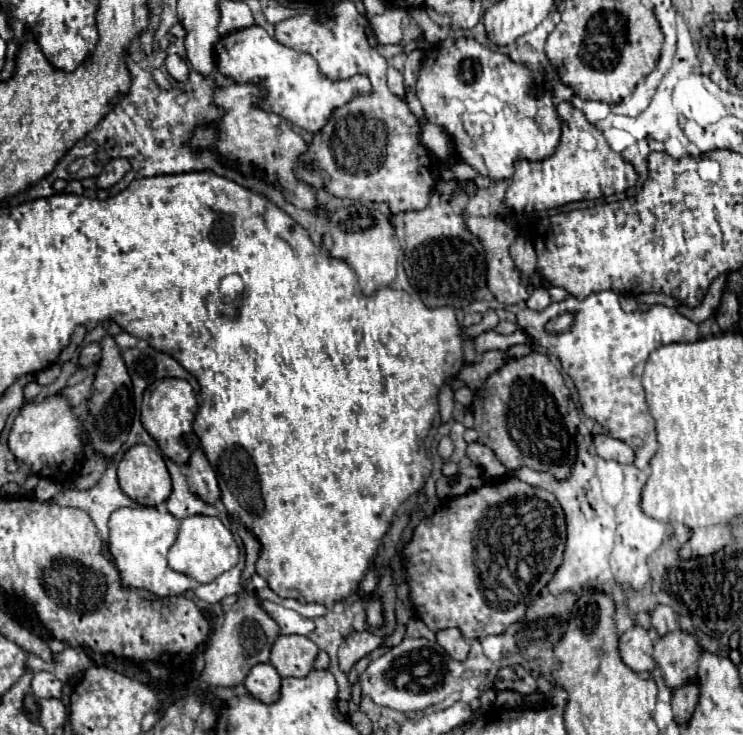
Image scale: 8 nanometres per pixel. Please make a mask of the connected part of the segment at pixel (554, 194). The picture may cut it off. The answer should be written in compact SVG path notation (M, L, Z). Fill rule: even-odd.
M562 101L556 111L562 119L562 139L556 153L544 161L516 163L512 183L504 195L504 207L514 214L554 209L582 199L618 195L634 187L638 181L634 167L610 149L602 131L598 131L580 109L576 109L570 101Z

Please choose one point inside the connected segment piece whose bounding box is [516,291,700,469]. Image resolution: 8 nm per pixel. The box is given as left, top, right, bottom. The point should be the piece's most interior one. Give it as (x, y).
(605, 351)

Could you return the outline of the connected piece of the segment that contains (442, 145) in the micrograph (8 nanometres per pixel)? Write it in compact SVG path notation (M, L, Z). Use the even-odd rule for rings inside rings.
M422 123L424 131L422 131L422 143L428 147L430 153L434 153L436 159L446 161L448 159L448 135L438 127L438 125L430 125L430 123Z

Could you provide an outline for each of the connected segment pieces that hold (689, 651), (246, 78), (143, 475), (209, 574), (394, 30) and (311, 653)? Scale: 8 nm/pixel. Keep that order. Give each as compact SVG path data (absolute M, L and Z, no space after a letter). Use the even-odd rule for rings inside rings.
M672 631L656 641L652 657L662 671L666 687L680 689L696 677L696 663L700 657L698 639L684 631Z
M260 25L232 31L220 37L218 43L214 45L214 61L218 71L238 85L246 85L246 83L264 85L266 97L260 97L256 105L264 111L284 117L286 121L310 133L320 131L320 127L324 127L334 107L342 107L348 99L352 99L352 95L372 91L368 79L362 75L356 75L346 81L336 81L336 83L324 79L312 55L280 45Z
M148 445L130 447L118 463L120 489L138 505L160 505L172 491L164 459Z
M192 515L180 523L178 539L172 545L168 553L168 567L172 571L184 573L198 583L212 583L218 575L232 569L238 563L240 549L232 537L232 533L222 525L218 517L206 517L206 515Z
M386 9L384 15L376 15L370 19L370 25L374 29L374 35L378 39L378 43L386 45L386 43L400 43L402 41L402 19L408 13L404 9Z
M280 635L270 653L270 663L280 677L304 677L312 669L318 647L304 635Z

